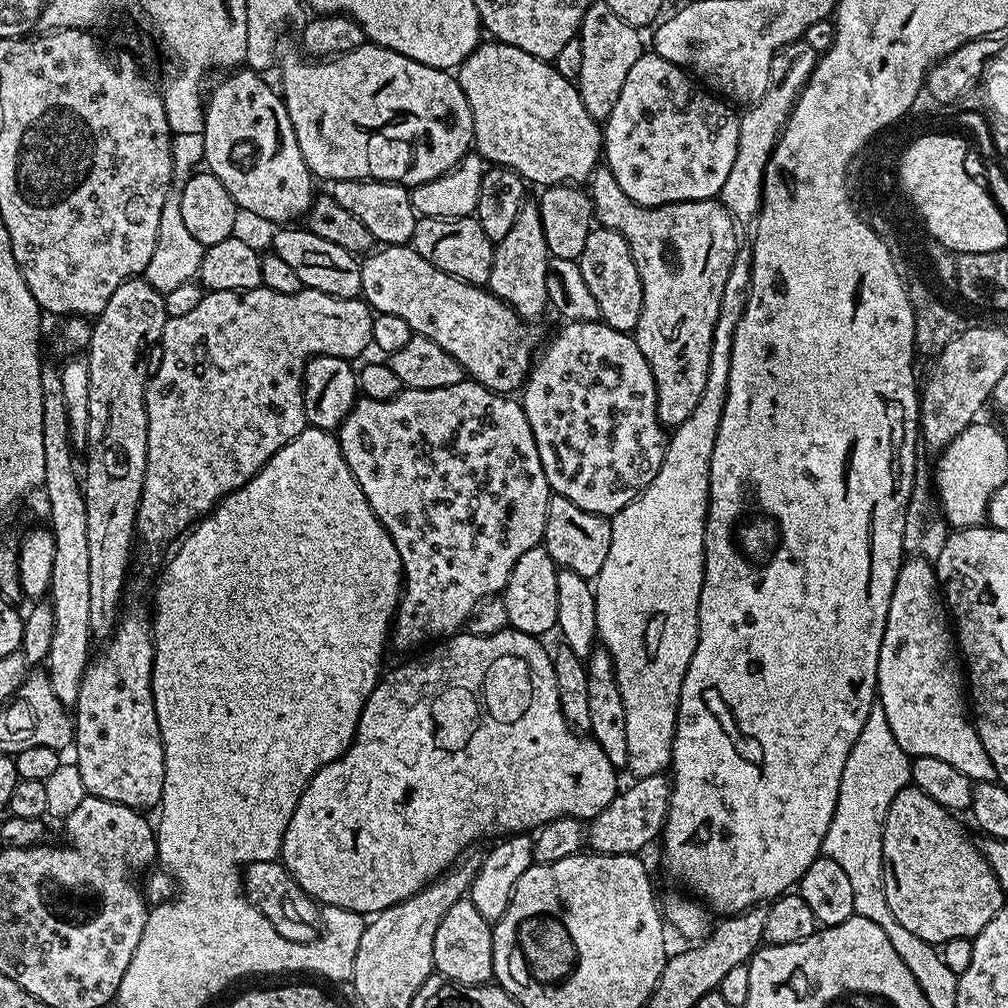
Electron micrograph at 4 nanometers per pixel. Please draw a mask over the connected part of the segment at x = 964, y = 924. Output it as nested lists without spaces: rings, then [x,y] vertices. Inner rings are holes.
[[[909,786],[903,788],[890,802],[890,810],[884,827],[884,837],[882,838],[884,889],[886,890],[886,902],[890,902],[890,914],[894,914],[894,918],[898,918],[898,922],[902,922],[902,926],[906,926],[906,930],[910,930],[910,934],[918,934],[918,938],[922,938],[926,943],[933,946],[943,946],[947,940],[953,940],[954,938],[976,937],[986,926],[986,922],[990,922],[990,918],[994,918],[994,914],[998,914],[998,910],[1005,907],[1006,904],[1006,894],[1000,889],[1000,883],[994,874],[994,870],[988,865],[988,859],[984,856],[978,844],[975,844],[964,833],[963,826],[956,820],[959,819],[942,806],[938,806],[938,802],[934,802],[934,798],[930,798],[930,794],[922,794],[922,790]]]

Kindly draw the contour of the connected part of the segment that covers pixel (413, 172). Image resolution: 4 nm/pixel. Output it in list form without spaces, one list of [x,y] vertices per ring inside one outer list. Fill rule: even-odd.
[[[365,42],[360,45],[360,47],[350,50],[349,52],[342,52],[339,56],[334,56],[331,58],[321,59],[319,62],[313,62],[311,59],[303,58],[300,60],[301,53],[299,51],[292,52],[288,57],[281,59],[278,64],[278,69],[280,68],[280,84],[278,83],[279,91],[282,93],[282,99],[286,110],[290,114],[290,122],[294,126],[294,134],[298,138],[298,150],[302,150],[302,158],[306,162],[308,169],[312,171],[313,177],[319,178],[320,176],[324,179],[324,182],[331,182],[334,180],[362,180],[367,177],[370,180],[387,180],[393,184],[402,184],[405,186],[415,186],[418,184],[425,184],[431,180],[437,180],[439,176],[444,176],[452,168],[456,167],[458,161],[460,161],[463,156],[469,155],[470,149],[473,147],[474,141],[472,135],[474,134],[474,118],[470,114],[470,102],[466,102],[466,94],[462,90],[459,79],[451,71],[442,68],[431,68],[426,66],[422,62],[414,62],[414,58],[406,58],[402,54],[398,54],[394,50],[389,48],[379,48],[377,44],[371,42]]]

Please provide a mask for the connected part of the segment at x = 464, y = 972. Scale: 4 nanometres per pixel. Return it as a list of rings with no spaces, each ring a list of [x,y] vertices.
[[[465,898],[454,902],[446,910],[446,918],[438,922],[438,934],[434,934],[433,969],[447,980],[459,984],[487,984],[492,975],[492,929],[493,925],[478,910],[472,901]]]

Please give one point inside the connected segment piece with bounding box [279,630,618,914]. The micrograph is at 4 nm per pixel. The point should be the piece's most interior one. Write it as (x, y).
(468, 740)

